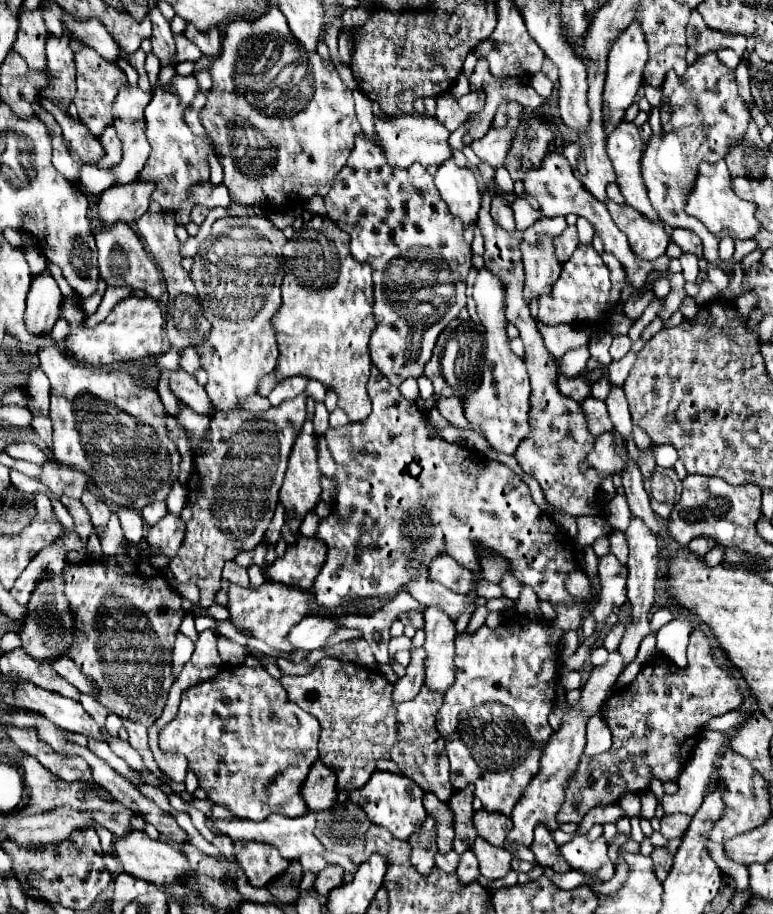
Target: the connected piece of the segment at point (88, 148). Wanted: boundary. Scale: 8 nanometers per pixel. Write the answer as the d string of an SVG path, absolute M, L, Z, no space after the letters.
M39 97L39 105L43 109L47 109L59 123L59 127L63 131L63 139L67 143L67 151L71 151L71 157L75 161L79 161L83 165L95 165L97 161L101 161L105 157L105 149L101 147L101 143L95 137L91 137L87 133L87 127L81 121L73 121L67 113L63 113L49 99Z

